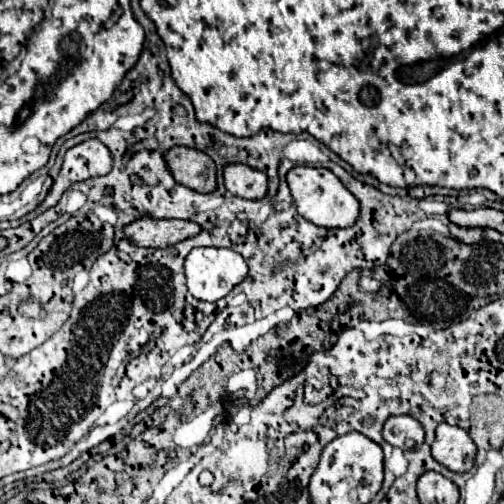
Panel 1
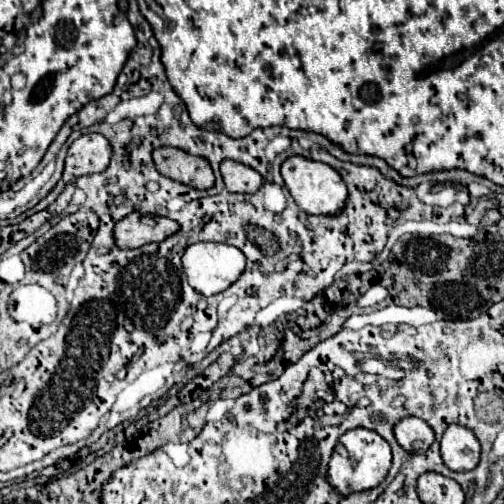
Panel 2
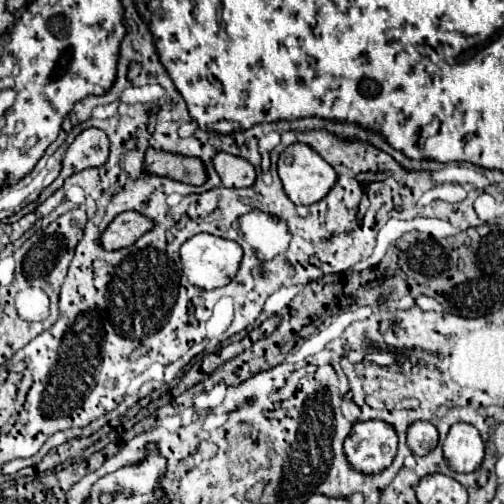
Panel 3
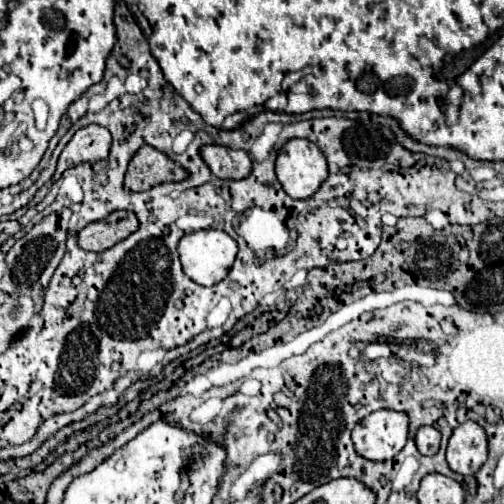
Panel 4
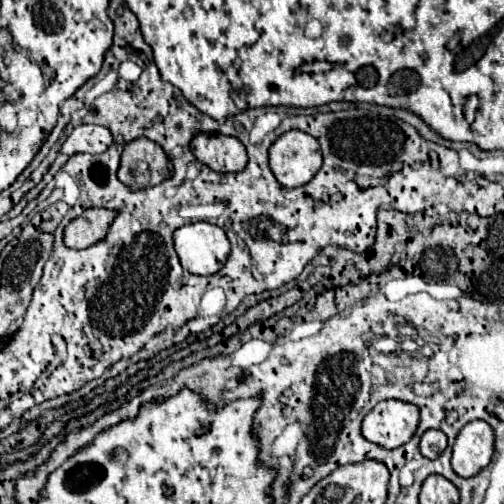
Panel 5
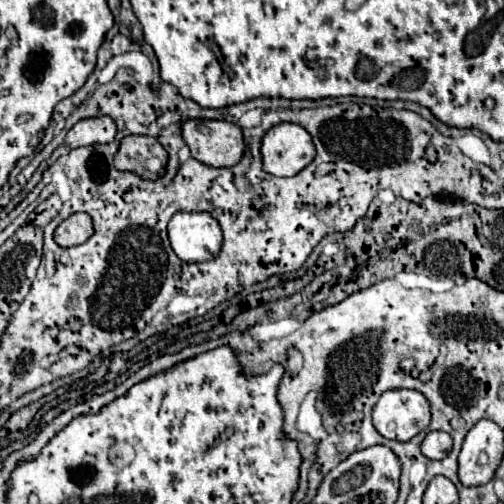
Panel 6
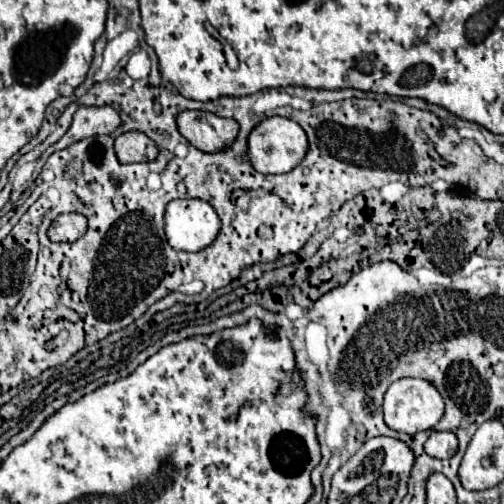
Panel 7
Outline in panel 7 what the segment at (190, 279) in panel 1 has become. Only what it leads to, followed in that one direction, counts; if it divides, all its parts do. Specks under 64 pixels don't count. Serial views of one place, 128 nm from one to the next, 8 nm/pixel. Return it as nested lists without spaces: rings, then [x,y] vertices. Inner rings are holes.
[[[172,200],[166,206],[166,238],[174,250],[200,252],[220,232],[220,218],[204,200]]]

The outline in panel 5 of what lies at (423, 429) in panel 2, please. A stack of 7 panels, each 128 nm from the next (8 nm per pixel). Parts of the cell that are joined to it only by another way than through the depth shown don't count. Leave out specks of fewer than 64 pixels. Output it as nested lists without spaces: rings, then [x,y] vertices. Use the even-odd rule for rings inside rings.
[[[426,430],[422,434],[422,438],[420,438],[420,452],[426,458],[434,460],[436,456],[440,456],[444,452],[444,448],[446,448],[444,432],[440,432],[440,430]]]

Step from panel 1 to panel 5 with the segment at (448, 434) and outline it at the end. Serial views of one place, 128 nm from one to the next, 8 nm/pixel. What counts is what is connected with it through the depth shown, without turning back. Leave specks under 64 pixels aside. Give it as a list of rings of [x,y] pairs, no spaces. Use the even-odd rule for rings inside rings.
[[[472,420],[460,430],[452,446],[452,470],[462,478],[476,476],[482,468],[490,464],[492,454],[494,454],[492,428],[484,424],[484,420]]]

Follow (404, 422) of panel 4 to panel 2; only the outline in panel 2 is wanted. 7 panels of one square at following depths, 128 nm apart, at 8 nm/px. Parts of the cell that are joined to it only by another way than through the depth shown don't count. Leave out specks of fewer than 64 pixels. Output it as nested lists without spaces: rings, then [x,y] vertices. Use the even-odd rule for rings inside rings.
[[[354,428],[348,430],[336,444],[332,458],[328,462],[326,480],[340,496],[350,496],[354,492],[364,492],[370,488],[376,488],[386,478],[392,464],[392,452],[390,444],[378,436],[376,432],[368,432],[366,428]]]

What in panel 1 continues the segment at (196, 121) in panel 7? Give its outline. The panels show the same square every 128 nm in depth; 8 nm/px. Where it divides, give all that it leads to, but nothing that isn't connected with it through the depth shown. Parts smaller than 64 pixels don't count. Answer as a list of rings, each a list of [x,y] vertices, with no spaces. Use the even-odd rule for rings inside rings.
[[[230,164],[224,168],[224,186],[238,198],[260,200],[268,192],[268,176],[246,164]]]

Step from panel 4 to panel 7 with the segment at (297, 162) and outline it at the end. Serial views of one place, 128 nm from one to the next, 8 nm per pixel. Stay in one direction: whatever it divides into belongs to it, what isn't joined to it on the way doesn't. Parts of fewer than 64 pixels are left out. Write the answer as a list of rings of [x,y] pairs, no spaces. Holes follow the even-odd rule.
[[[272,116],[262,120],[250,134],[248,138],[248,156],[252,166],[262,172],[262,174],[284,174],[294,170],[306,156],[308,152],[308,140],[306,132],[302,130],[300,124],[282,118],[282,116]]]

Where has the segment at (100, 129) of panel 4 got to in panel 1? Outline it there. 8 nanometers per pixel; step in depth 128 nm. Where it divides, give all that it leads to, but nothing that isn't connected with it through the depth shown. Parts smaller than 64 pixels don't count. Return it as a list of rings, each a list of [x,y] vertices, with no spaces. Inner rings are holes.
[[[86,140],[86,142],[70,148],[66,152],[64,164],[62,164],[48,196],[24,220],[32,220],[34,216],[42,214],[44,210],[56,206],[62,192],[66,188],[70,188],[70,184],[82,182],[82,180],[88,180],[88,178],[96,178],[96,176],[104,176],[104,174],[110,172],[110,168],[112,168],[112,154],[100,140]]]

